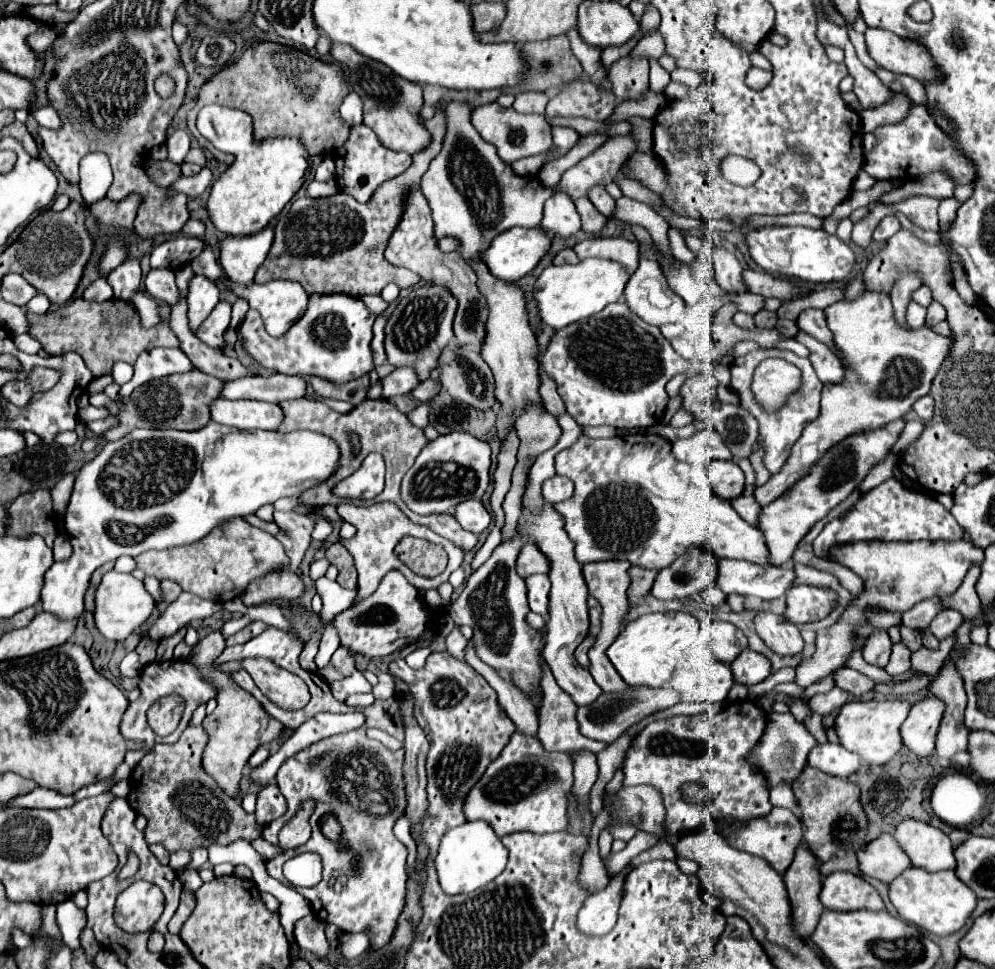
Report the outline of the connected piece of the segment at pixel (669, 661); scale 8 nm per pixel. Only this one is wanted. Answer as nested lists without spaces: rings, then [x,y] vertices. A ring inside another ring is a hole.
[[[688,612],[668,614],[646,614],[628,622],[618,638],[608,646],[606,656],[628,686],[650,686],[660,688],[672,676],[680,650],[682,634],[698,634],[698,620]]]

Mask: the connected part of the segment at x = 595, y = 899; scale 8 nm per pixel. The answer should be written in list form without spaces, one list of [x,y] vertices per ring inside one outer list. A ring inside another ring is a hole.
[[[612,878],[612,882],[602,892],[586,898],[582,908],[578,910],[578,920],[576,920],[576,926],[582,934],[604,936],[616,926],[620,888],[622,888],[622,880]]]

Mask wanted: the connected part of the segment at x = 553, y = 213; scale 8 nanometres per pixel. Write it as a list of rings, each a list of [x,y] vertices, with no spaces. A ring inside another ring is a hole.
[[[554,194],[546,206],[544,206],[544,218],[540,222],[540,228],[554,240],[566,240],[580,232],[580,216],[574,208],[574,202],[564,194]]]

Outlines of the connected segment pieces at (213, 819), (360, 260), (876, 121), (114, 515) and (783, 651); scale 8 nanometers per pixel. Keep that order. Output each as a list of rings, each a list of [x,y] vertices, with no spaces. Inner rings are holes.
[[[188,726],[176,744],[156,744],[150,754],[130,774],[130,806],[148,820],[146,842],[162,844],[168,852],[194,850],[198,846],[228,844],[236,838],[254,840],[262,834],[254,814],[246,814],[242,806],[226,796],[216,782],[204,774],[200,756],[206,746],[202,726]]]
[[[460,90],[444,92],[442,100],[438,102],[434,118],[426,122],[426,128],[432,134],[432,146],[412,156],[412,166],[408,168],[408,172],[380,186],[376,196],[366,204],[356,202],[352,196],[344,192],[338,192],[328,198],[310,198],[310,196],[298,198],[292,204],[290,212],[278,218],[274,244],[270,248],[268,258],[258,268],[254,282],[266,284],[270,280],[284,278],[300,282],[308,294],[318,292],[318,294],[348,294],[348,296],[380,294],[380,290],[388,282],[394,282],[402,290],[420,284],[420,276],[416,276],[414,272],[386,262],[384,248],[400,220],[402,200],[406,192],[420,182],[422,174],[428,170],[430,160],[436,156],[436,152],[440,152],[440,144],[444,140],[444,130],[446,130],[444,104],[448,102],[468,102],[468,92]]]
[[[892,92],[892,98],[886,104],[882,104],[874,110],[864,110],[864,114],[860,116],[864,132],[874,132],[876,128],[880,128],[884,124],[896,124],[896,122],[904,120],[910,106],[912,106],[912,100],[908,100],[908,96],[904,96],[904,92]]]
[[[214,422],[204,426],[204,428],[200,428],[200,430],[194,430],[194,432],[184,432],[184,430],[132,430],[128,436],[120,438],[118,442],[104,444],[102,450],[96,454],[96,458],[90,460],[88,464],[84,464],[82,470],[76,474],[74,492],[72,492],[70,504],[68,504],[68,510],[66,510],[66,516],[64,516],[64,528],[66,528],[66,534],[68,534],[68,538],[72,542],[74,554],[66,562],[56,562],[46,572],[46,584],[42,588],[42,610],[58,616],[60,620],[74,620],[74,618],[78,618],[84,612],[84,592],[86,592],[88,580],[90,580],[92,572],[98,566],[102,566],[104,562],[116,560],[118,556],[124,556],[124,554],[134,558],[134,556],[138,556],[142,552],[148,552],[148,550],[166,550],[166,548],[174,548],[174,546],[194,544],[200,538],[204,538],[210,530],[214,530],[220,524],[226,524],[232,518],[238,518],[238,516],[244,518],[248,514],[254,514],[264,504],[272,504],[274,500],[284,498],[284,496],[298,496],[300,490],[306,490],[310,486],[320,484],[322,480],[326,480],[334,472],[334,468],[338,464],[338,458],[340,458],[338,446],[328,436],[322,436],[322,434],[316,434],[316,432],[308,432],[308,430],[298,430],[298,432],[290,432],[290,434],[266,432],[266,430],[250,430],[250,432],[232,430],[232,432],[222,432],[222,426],[214,424]],[[210,442],[214,444],[214,450],[212,450],[212,454],[204,456],[204,448],[208,448]]]
[[[758,612],[754,624],[756,624],[758,636],[776,654],[780,654],[780,656],[796,656],[796,654],[800,654],[804,650],[804,640],[800,636],[798,626],[782,620],[780,614]]]

